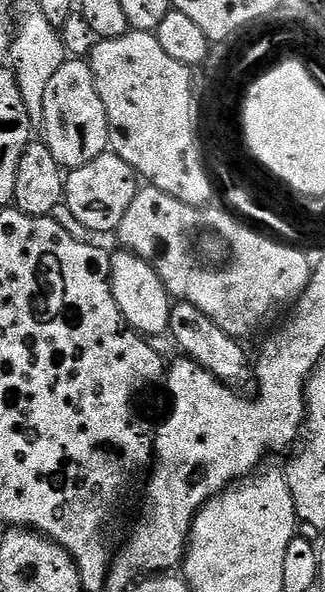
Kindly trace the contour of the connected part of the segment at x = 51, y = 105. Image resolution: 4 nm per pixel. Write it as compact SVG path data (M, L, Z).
M67 57L46 86L44 99L44 123L42 142L57 157L59 166L74 169L89 165L89 161L108 150L111 142L109 121L101 93L97 93L97 81L87 59Z

